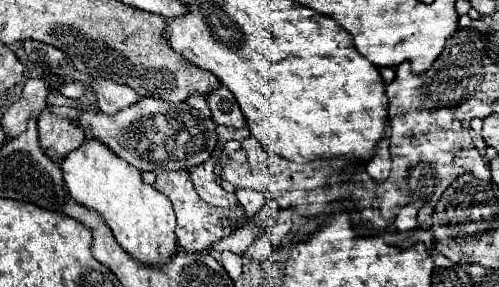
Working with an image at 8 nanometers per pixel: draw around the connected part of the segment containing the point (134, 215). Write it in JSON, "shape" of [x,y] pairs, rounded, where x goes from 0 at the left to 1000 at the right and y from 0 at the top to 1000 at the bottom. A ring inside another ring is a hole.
{"shape":[[[186,481],[174,488],[122,564],[122,592],[138,683],[154,711],[198,739],[222,794],[234,850],[263,899],[291,927],[323,927],[355,885],[351,739],[335,683],[291,641],[283,627],[283,599],[230,544],[214,509],[202,509],[202,495],[190,495]]]}

